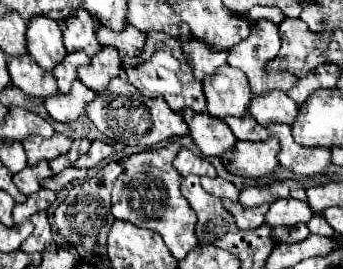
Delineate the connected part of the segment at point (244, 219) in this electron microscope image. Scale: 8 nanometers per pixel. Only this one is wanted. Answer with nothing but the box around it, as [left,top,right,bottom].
[223,199,269,231]

